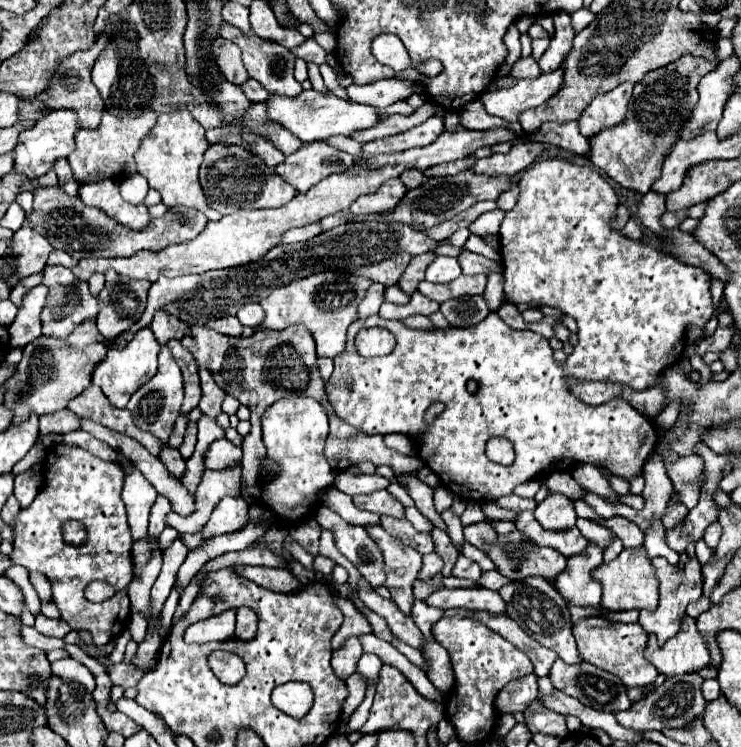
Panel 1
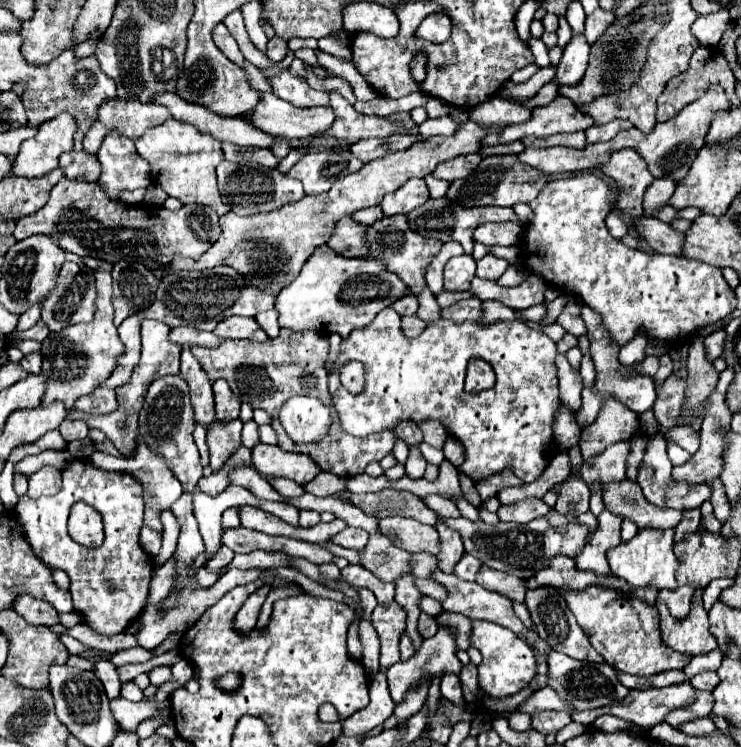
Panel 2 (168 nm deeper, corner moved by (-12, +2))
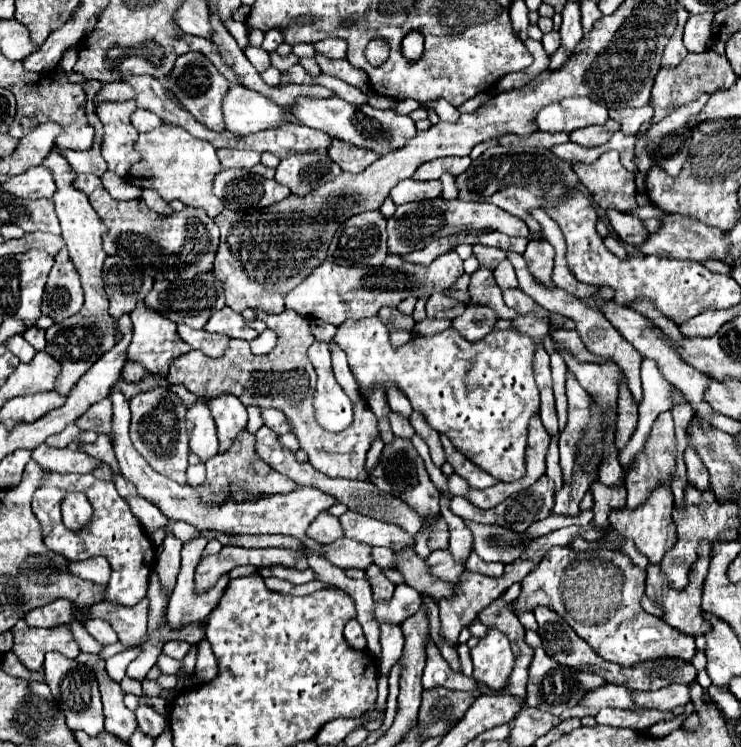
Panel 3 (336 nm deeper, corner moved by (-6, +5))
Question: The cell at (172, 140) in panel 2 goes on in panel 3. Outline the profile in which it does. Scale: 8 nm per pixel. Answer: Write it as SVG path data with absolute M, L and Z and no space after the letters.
M162 125L150 133L140 133L136 141L136 151L142 155L142 161L136 163L128 175L128 181L138 187L150 187L160 193L164 201L180 199L184 205L202 207L214 219L222 209L222 201L212 193L214 175L222 169L216 157L216 149L202 139L192 137L186 129L178 125Z

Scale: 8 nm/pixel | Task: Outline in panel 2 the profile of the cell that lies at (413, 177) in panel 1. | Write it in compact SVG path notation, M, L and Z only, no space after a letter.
M426 176L424 180L426 180L426 184L428 184L430 198L442 198L442 196L448 192L450 182L446 182L446 180L436 180L436 178L432 178L432 176Z

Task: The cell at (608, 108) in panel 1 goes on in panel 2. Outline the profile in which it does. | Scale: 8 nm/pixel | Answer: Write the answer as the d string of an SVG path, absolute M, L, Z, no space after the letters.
M612 120L604 126L594 126L586 130L586 142L588 144L596 144L596 142L608 142L612 140L620 130L628 130L632 128L632 124L628 120Z

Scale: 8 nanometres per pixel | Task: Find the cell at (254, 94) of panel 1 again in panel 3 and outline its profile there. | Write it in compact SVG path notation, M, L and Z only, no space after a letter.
M190 51L186 55L180 55L176 59L176 65L170 73L168 79L168 91L170 95L182 105L186 107L200 123L204 123L206 127L214 129L214 131L222 131L224 127L224 113L222 113L222 99L226 97L228 91L228 81L224 75L218 73L218 69L214 67L214 63L198 51Z

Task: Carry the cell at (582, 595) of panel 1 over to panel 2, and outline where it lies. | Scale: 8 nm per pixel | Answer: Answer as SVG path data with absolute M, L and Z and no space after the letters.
M602 510L598 516L598 528L588 534L584 550L576 556L580 570L594 570L598 574L608 574L610 566L606 560L606 550L620 544L620 524L622 518L610 510Z

